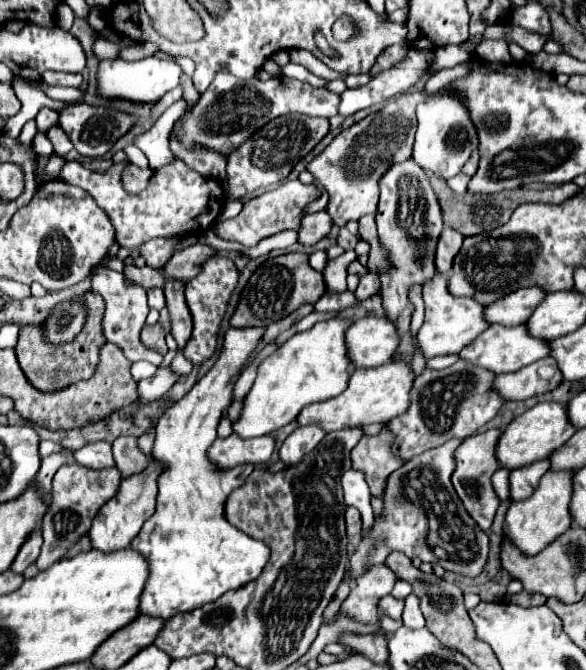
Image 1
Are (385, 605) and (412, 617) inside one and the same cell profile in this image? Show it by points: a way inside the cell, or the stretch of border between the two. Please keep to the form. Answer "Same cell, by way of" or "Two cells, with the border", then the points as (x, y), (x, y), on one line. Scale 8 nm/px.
Two cells, with the border (401, 622), (401, 616), (403, 615), (403, 610), (405, 607), (405, 600)

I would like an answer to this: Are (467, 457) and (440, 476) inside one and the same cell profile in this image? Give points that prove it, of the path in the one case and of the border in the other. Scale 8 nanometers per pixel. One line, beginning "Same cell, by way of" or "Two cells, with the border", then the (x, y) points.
Two cells, with the border (462, 440), (462, 444), (455, 452), (457, 467), (451, 480), (470, 517), (476, 521), (480, 529), (486, 532)

